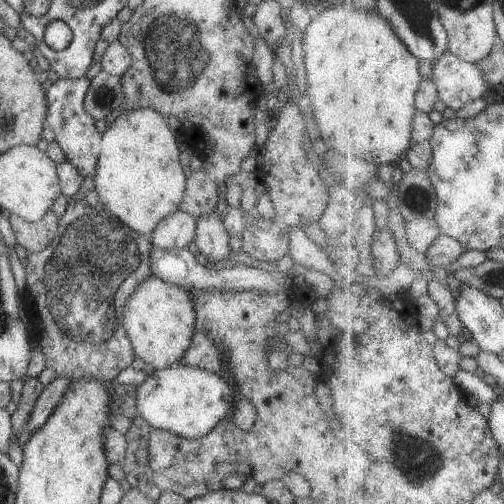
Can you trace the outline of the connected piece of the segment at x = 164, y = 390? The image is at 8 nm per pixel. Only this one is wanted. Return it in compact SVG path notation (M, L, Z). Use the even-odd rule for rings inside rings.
M177 362L160 371L154 370L135 388L135 410L153 429L172 432L184 439L199 438L211 432L216 423L232 410L234 391L218 374Z

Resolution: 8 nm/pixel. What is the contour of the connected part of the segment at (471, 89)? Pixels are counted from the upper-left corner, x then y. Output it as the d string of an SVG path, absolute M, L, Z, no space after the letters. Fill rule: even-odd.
M450 51L435 60L431 68L440 100L455 112L489 91L490 84L479 63L469 63Z

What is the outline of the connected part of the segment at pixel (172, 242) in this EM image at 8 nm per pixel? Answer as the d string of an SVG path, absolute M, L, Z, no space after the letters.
M177 209L159 220L149 238L152 246L171 250L187 247L194 240L194 236L194 216Z

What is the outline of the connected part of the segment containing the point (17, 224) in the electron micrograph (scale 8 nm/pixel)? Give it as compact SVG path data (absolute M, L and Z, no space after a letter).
M50 209L39 222L27 222L14 214L7 215L11 232L27 252L41 252L57 232L57 217Z

